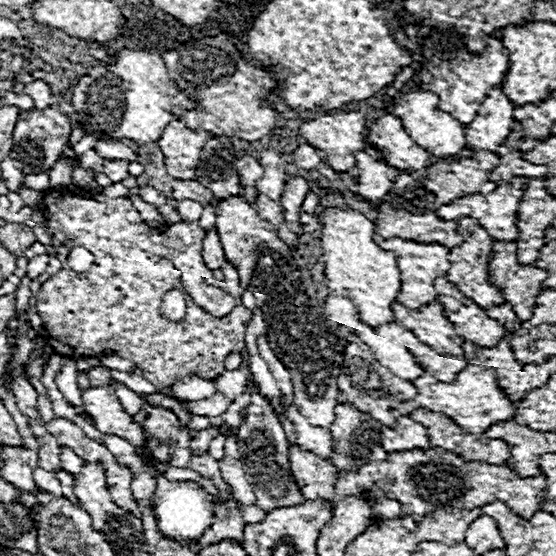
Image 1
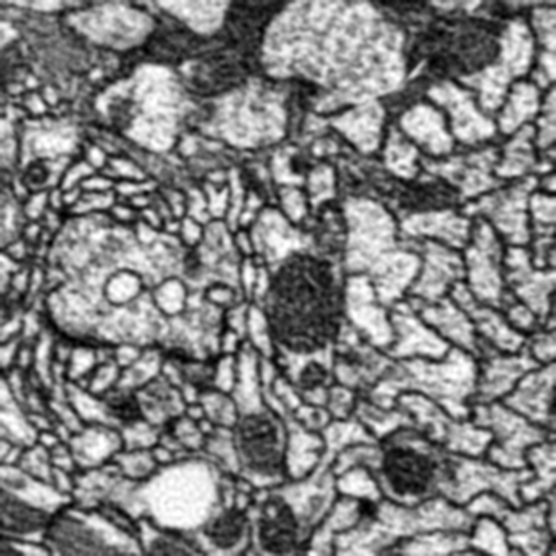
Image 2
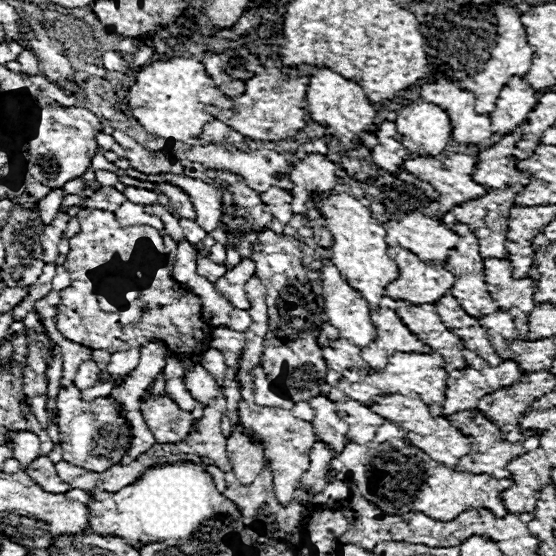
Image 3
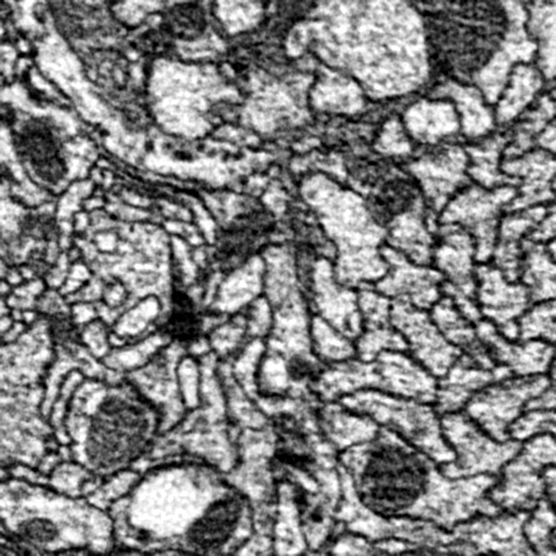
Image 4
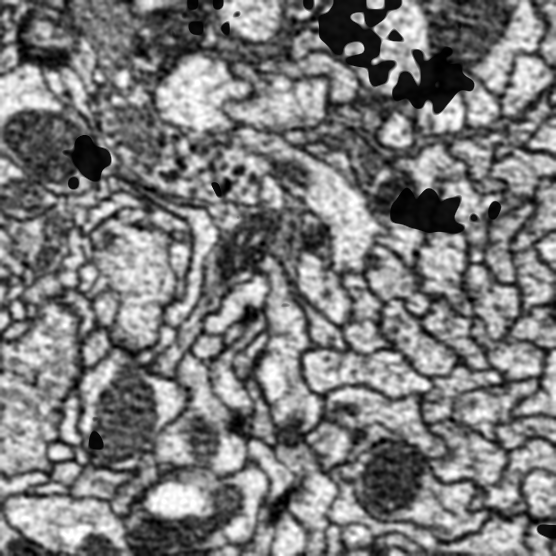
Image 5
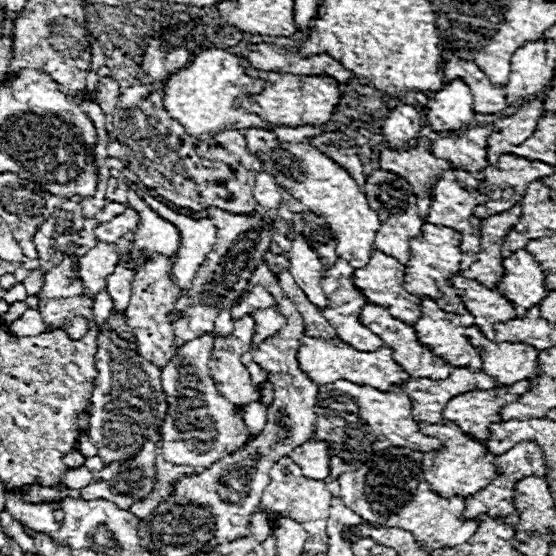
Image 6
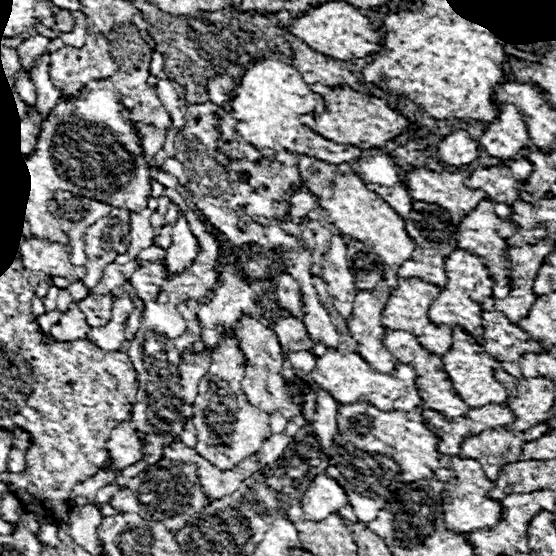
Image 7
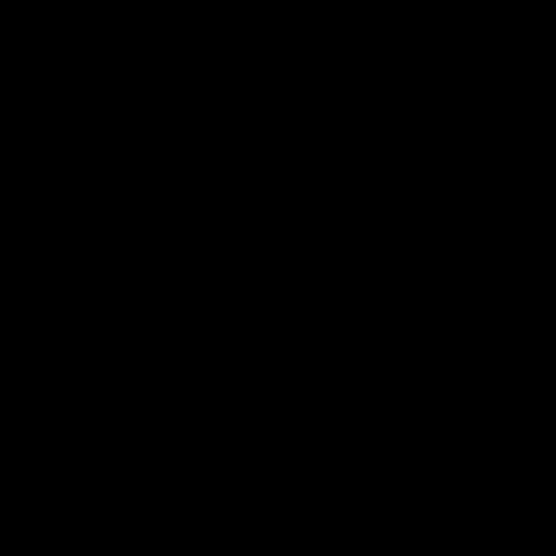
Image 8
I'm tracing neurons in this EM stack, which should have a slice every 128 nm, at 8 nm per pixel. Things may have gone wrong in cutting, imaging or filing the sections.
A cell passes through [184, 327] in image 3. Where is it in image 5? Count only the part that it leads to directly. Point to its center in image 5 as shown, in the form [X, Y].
[135, 264]

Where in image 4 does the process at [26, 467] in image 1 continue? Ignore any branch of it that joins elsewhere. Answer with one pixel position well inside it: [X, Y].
[68, 479]

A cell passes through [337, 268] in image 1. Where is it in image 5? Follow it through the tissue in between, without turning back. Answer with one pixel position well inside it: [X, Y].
[344, 209]

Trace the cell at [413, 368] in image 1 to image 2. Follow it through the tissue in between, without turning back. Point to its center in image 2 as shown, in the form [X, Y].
[360, 307]

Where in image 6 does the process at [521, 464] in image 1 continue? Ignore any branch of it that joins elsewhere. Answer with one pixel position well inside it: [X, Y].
[462, 467]

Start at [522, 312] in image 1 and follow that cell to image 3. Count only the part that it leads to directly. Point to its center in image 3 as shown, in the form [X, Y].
[508, 293]

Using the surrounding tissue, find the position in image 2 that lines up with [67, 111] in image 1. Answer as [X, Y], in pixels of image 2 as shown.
[71, 123]

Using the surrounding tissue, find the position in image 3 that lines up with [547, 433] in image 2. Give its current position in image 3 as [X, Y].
[537, 441]

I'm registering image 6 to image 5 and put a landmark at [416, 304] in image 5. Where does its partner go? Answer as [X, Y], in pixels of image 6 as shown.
[416, 304]

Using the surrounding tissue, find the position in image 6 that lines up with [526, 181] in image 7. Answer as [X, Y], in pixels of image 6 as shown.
[480, 145]

